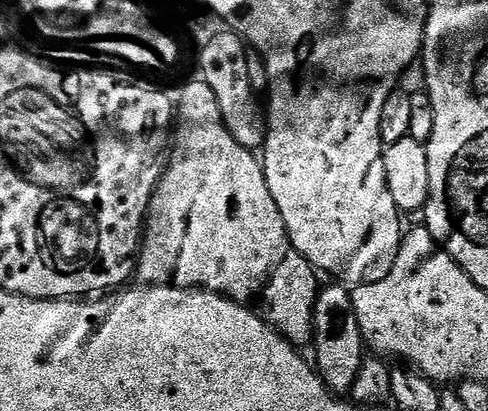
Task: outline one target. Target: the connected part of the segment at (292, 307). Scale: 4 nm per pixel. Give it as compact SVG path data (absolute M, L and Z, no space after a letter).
M195 79L196 81L188 81L180 89L180 94L175 94L174 97L174 136L170 141L170 156L166 161L166 168L160 175L160 182L156 184L156 189L152 192L152 202L148 204L148 216L144 222L144 232L142 234L142 248L138 254L138 273L145 282L152 283L168 283L175 278L181 286L195 287L197 289L209 289L215 293L223 293L225 297L230 298L232 301L238 302L239 305L249 305L255 308L256 313L267 321L272 328L278 330L288 341L297 347L304 347L304 344L313 340L312 335L312 320L314 319L314 307L316 306L316 294L318 292L318 284L316 285L316 277L318 278L317 270L312 268L311 263L294 247L294 243L290 243L290 235L286 231L286 223L282 223L282 211L278 211L278 203L274 203L274 195L270 195L270 187L266 187L266 175L264 174L264 166L261 158L255 152L246 147L242 147L242 143L238 143L238 139L234 139L234 135L230 135L230 131L226 127L226 123L222 119L222 111L218 107L218 99L214 96L214 91L210 91L208 84L202 79Z

